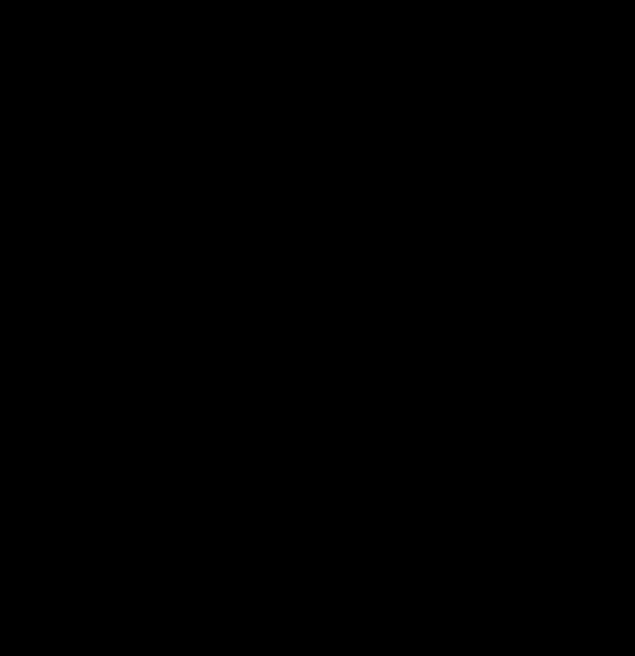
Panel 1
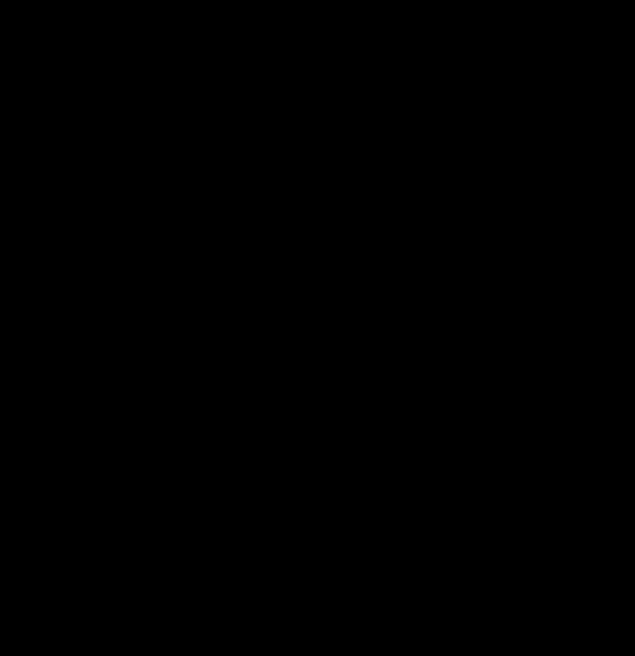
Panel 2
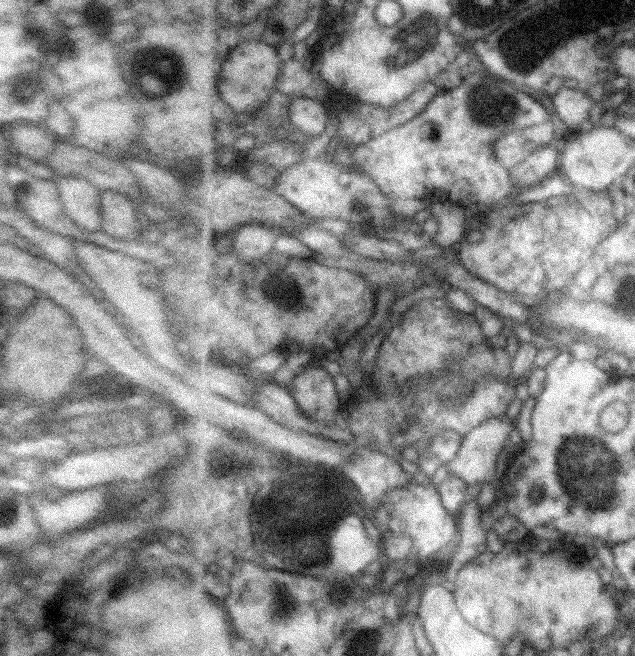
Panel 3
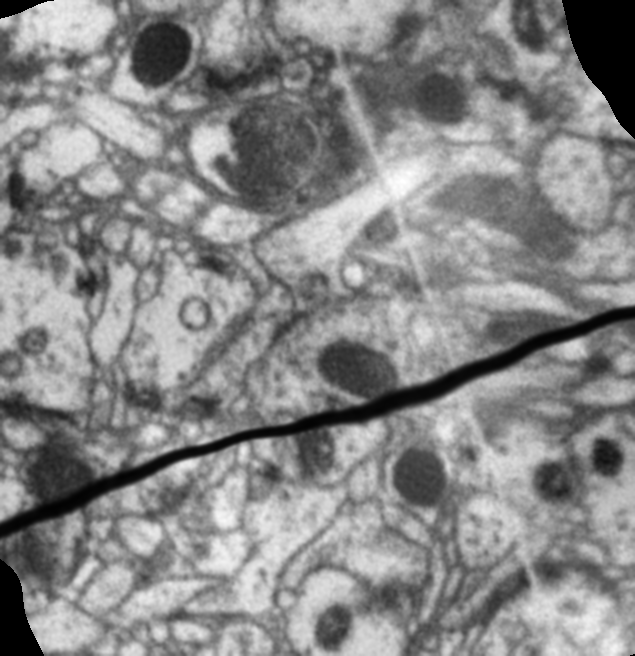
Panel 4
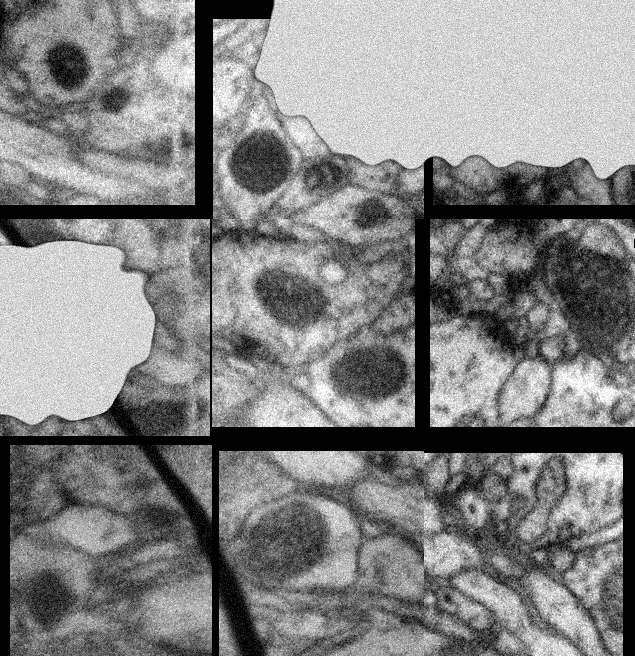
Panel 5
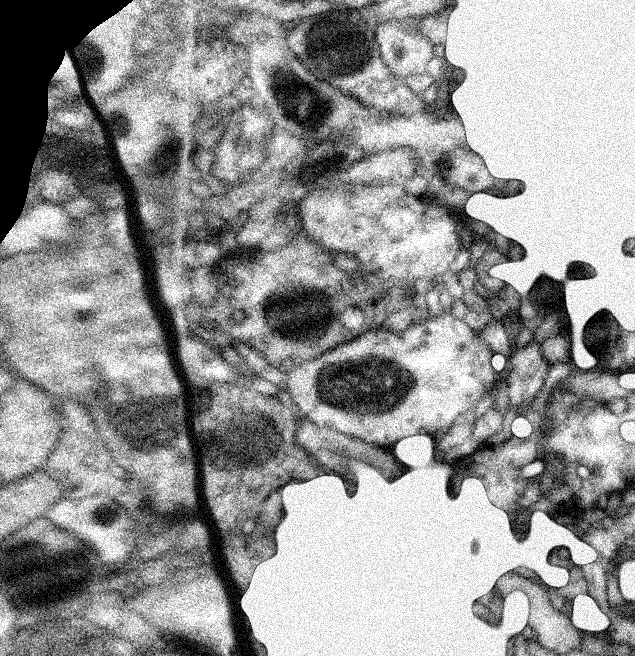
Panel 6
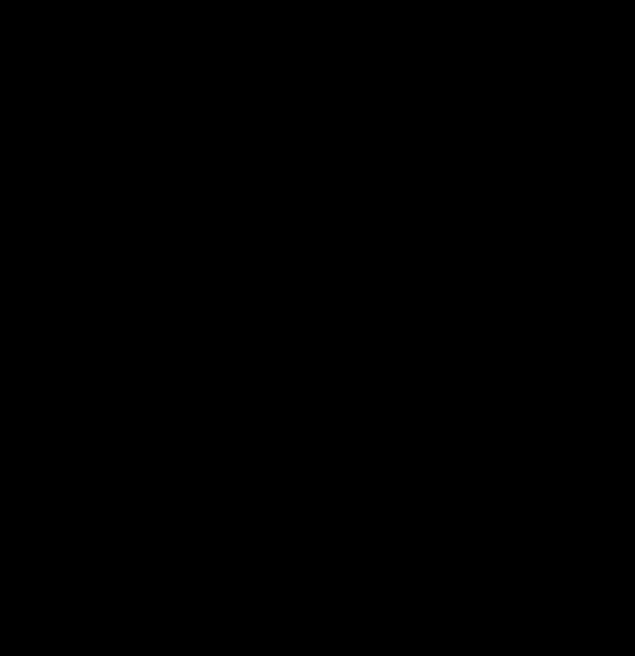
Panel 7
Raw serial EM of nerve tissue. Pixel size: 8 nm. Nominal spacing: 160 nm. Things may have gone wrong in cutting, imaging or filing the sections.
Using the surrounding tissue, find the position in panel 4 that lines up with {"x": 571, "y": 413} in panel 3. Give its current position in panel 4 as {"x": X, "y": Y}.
{"x": 56, "y": 359}

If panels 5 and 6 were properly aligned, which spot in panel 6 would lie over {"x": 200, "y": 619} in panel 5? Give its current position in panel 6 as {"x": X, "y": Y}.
{"x": 183, "y": 621}

